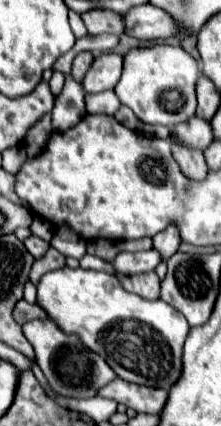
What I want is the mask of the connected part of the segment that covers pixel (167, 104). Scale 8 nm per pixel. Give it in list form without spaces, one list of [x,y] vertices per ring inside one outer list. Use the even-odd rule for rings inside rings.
[[[156,44],[150,48],[136,48],[124,56],[124,72],[114,92],[118,100],[128,106],[142,122],[172,128],[196,114],[194,84],[198,74],[198,62],[180,46]]]

